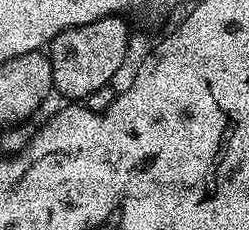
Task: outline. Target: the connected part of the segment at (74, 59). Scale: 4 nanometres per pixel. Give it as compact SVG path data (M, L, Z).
M124 16L104 17L89 25L71 27L63 31L47 46L51 63L54 90L69 97L70 102L81 103L93 92L113 81L112 77L125 65L129 53L129 25Z

